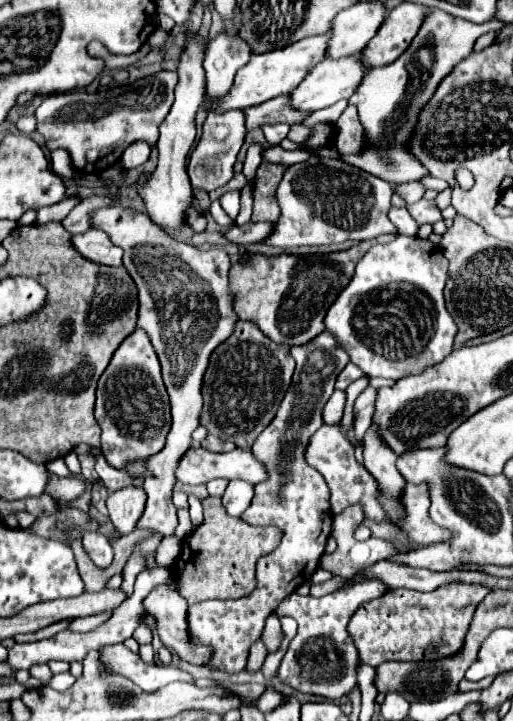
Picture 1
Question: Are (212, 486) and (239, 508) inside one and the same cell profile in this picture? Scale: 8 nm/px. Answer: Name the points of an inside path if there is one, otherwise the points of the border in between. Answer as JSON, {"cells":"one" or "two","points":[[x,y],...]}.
{"cells":"two","points":[[222,499],[223,494],[225,494],[225,490],[229,485],[229,481]]}

